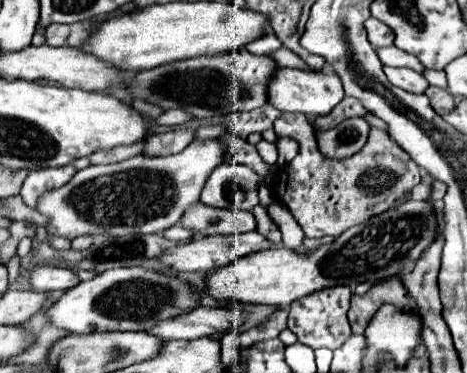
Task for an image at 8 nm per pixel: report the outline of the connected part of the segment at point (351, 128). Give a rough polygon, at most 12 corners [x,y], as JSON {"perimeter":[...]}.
{"perimeter":[[363,117],[315,129],[319,151],[343,159],[367,143],[371,127]]}

